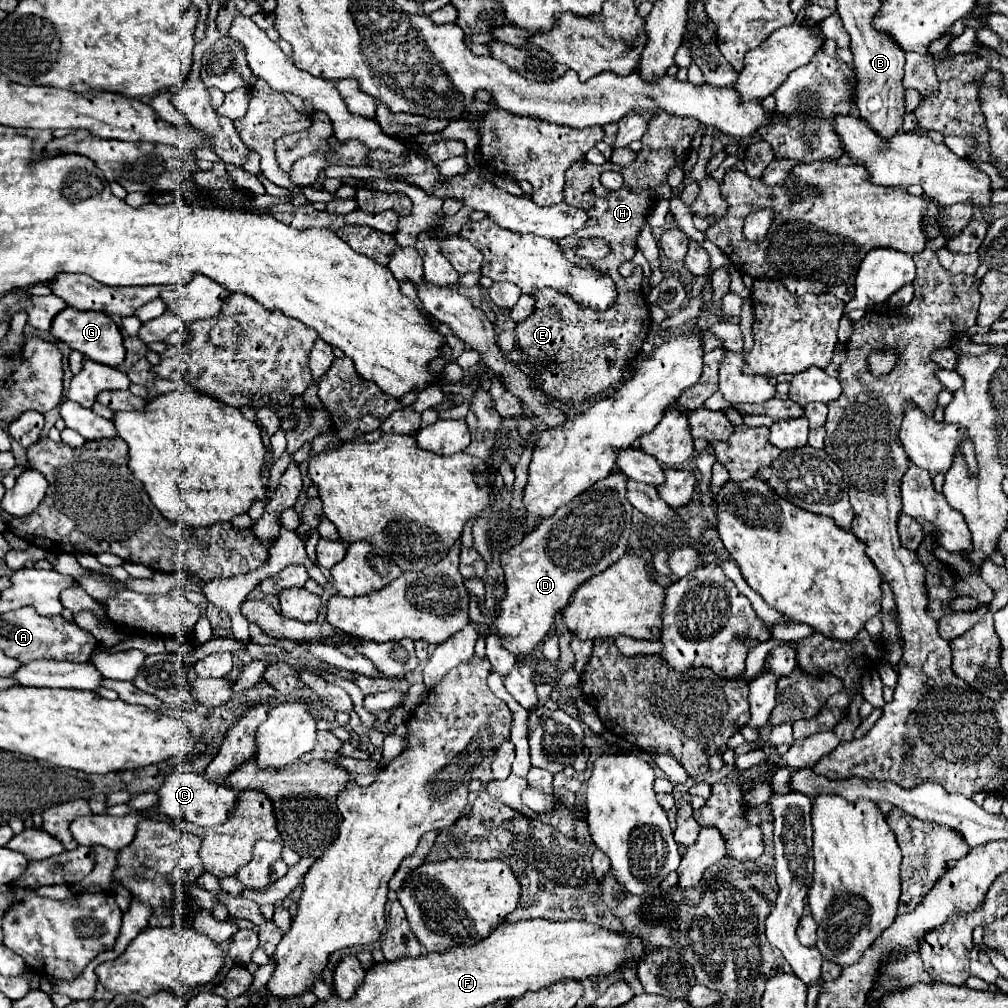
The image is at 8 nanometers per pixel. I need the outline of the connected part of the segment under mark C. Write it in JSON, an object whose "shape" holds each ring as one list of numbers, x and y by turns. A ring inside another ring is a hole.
{"shape":[[171,774,159,788,159,810,171,820,189,820,201,828,223,824,229,818,229,810,237,802,237,792,229,786,205,780,201,774]]}

